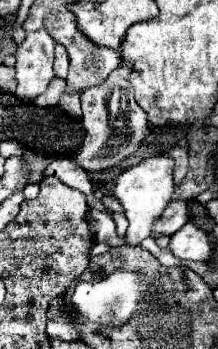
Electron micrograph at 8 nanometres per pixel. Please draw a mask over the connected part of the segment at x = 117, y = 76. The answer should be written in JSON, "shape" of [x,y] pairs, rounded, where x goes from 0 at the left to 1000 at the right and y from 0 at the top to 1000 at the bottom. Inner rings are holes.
{"shape":[[[555,181],[454,249],[417,249],[381,261],[372,301],[381,301],[381,364],[399,375],[399,393],[372,415],[372,427],[326,450],[353,479],[381,490],[472,490],[500,484],[592,444],[610,444],[683,387],[683,352],[674,324],[647,318],[647,307],[619,289],[610,255],[583,232],[592,181]]]}

